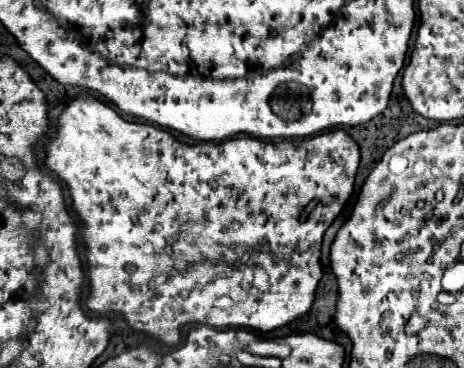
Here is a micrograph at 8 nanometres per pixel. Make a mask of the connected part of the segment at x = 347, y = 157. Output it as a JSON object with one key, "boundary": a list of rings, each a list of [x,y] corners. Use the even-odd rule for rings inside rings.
{"boundary":[[[80,93],[60,113],[56,133],[44,147],[44,165],[68,187],[72,209],[82,221],[80,235],[86,247],[90,281],[86,307],[98,315],[122,315],[134,331],[174,347],[192,323],[248,327],[268,333],[310,311],[322,277],[322,237],[354,193],[360,147],[342,129],[306,139],[262,141],[256,137],[232,137],[226,141],[184,143],[166,129],[126,121],[92,93]],[[316,197],[318,209],[302,220],[306,205]],[[194,225],[200,225],[198,233],[192,231]],[[168,249],[178,249],[178,255],[184,253],[184,257],[172,263],[168,261],[172,257]],[[254,267],[264,269],[270,279],[266,293],[252,285]],[[222,297],[230,297],[236,305],[222,309]]]}

